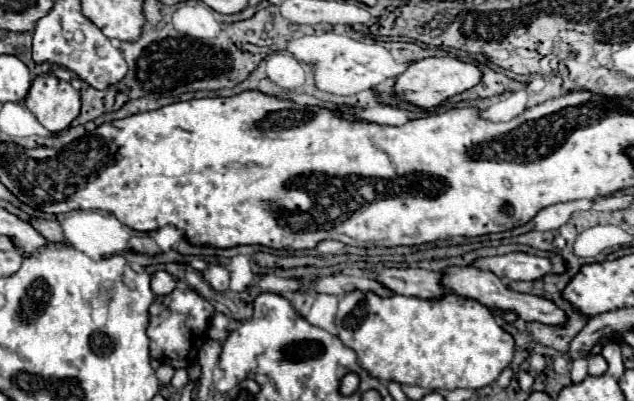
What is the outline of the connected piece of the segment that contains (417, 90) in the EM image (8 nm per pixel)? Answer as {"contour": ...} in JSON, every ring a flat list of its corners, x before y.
{"contour":[[428,57,422,61,410,63,408,69,402,75,398,75,394,91,400,101,406,101,420,109,434,109,442,105,446,99,474,87,480,81,480,77,482,77,480,69,472,63,464,63,452,57]]}

